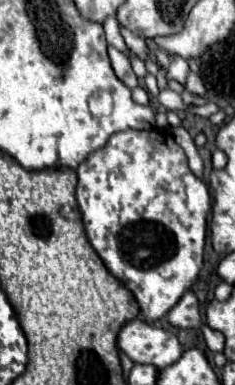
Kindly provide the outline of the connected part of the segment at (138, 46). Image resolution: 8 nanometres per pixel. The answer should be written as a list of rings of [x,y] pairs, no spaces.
[[[121,27],[121,35],[123,35],[123,39],[125,39],[125,43],[127,43],[127,47],[131,47],[141,59],[145,59],[147,57],[147,45],[145,45],[145,41],[139,37],[139,35],[135,35],[133,31],[129,31],[127,27]]]

